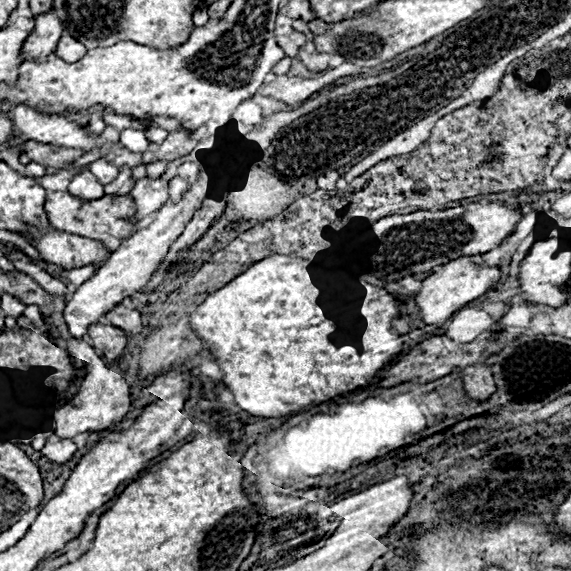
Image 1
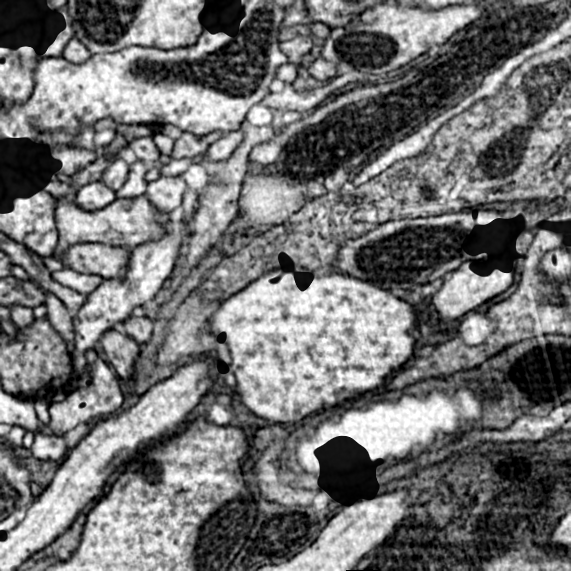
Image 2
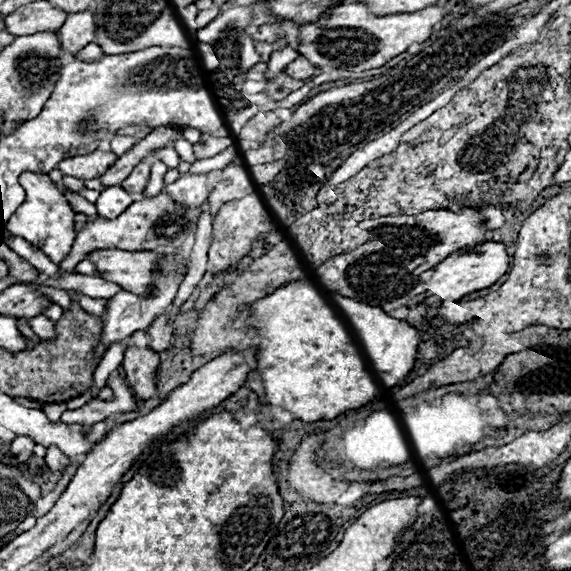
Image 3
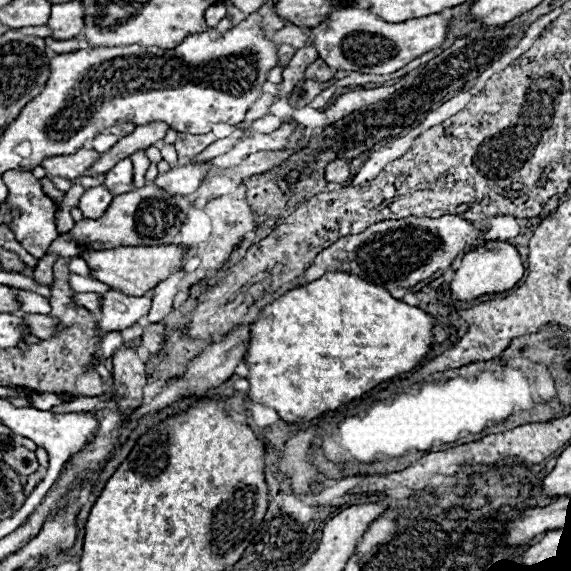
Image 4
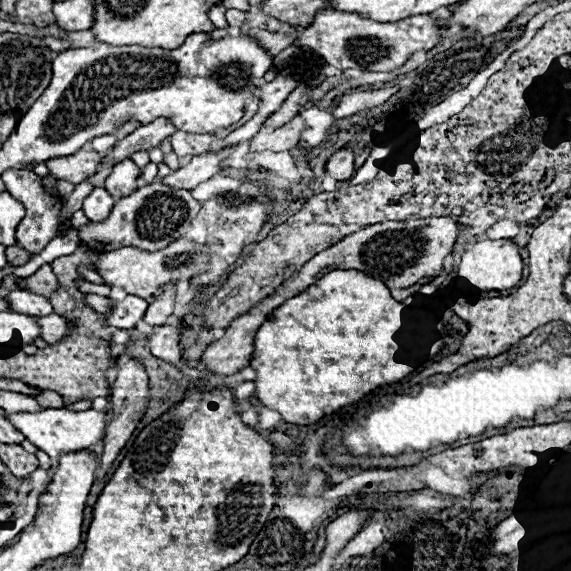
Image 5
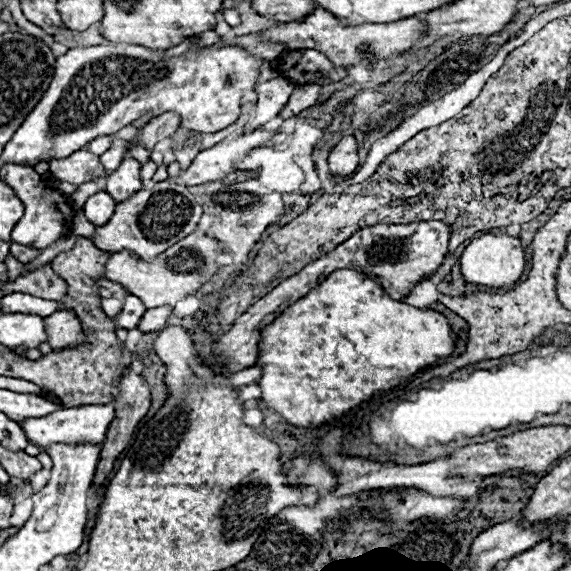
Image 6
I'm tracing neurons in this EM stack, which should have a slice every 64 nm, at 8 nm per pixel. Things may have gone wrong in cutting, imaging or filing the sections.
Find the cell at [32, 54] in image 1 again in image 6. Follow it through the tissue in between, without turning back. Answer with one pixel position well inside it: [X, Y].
[84, 10]

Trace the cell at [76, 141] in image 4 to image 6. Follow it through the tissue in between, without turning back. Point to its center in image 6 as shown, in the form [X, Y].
[96, 90]

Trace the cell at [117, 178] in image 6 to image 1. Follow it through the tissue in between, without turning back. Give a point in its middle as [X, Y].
[103, 171]

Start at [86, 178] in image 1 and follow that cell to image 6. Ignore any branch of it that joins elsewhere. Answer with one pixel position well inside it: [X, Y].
[99, 208]

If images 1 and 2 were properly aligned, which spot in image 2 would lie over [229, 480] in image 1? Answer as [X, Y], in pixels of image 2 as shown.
[220, 475]

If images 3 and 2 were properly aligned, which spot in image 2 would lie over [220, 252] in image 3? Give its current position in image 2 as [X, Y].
[202, 248]

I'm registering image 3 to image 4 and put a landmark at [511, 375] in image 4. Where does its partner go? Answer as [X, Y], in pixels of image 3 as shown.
[510, 389]

